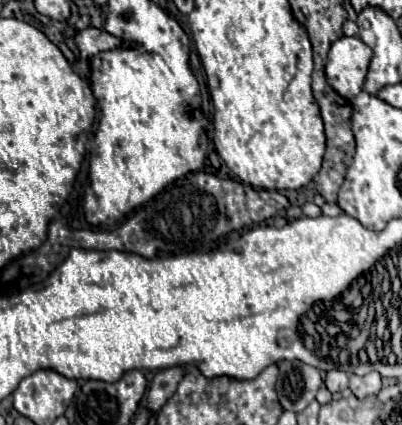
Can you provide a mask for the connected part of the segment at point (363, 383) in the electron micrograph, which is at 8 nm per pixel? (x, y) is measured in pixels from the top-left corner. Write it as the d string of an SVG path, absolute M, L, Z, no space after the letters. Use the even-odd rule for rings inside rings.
M369 373L365 377L357 377L357 375L351 375L349 377L349 389L359 399L377 395L381 391L381 385L383 385L381 383L381 375L377 375L377 373Z

